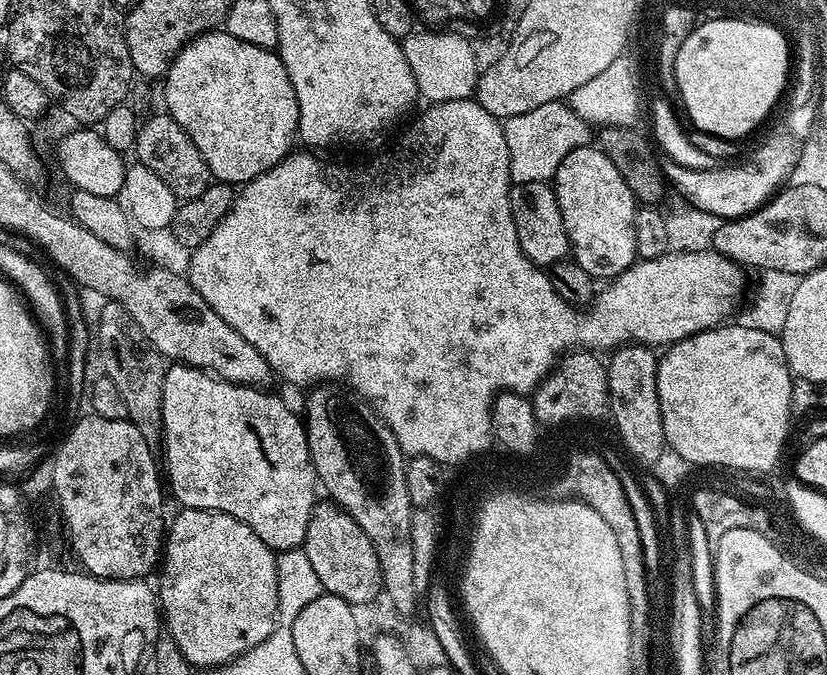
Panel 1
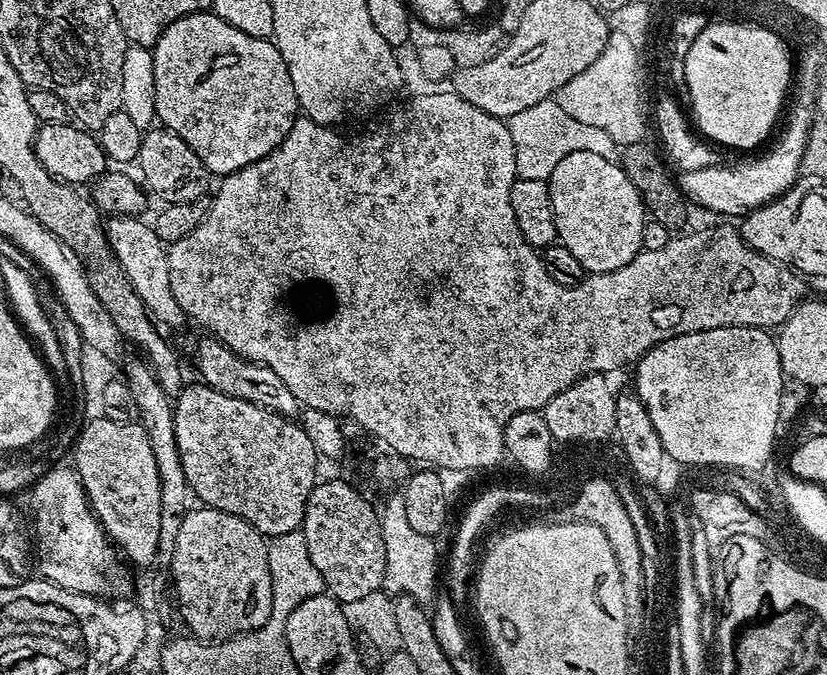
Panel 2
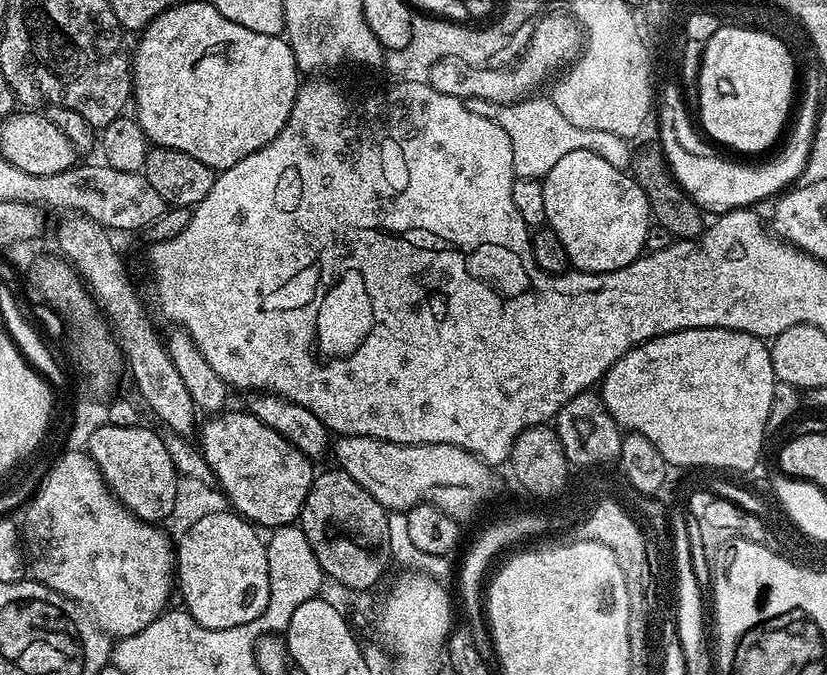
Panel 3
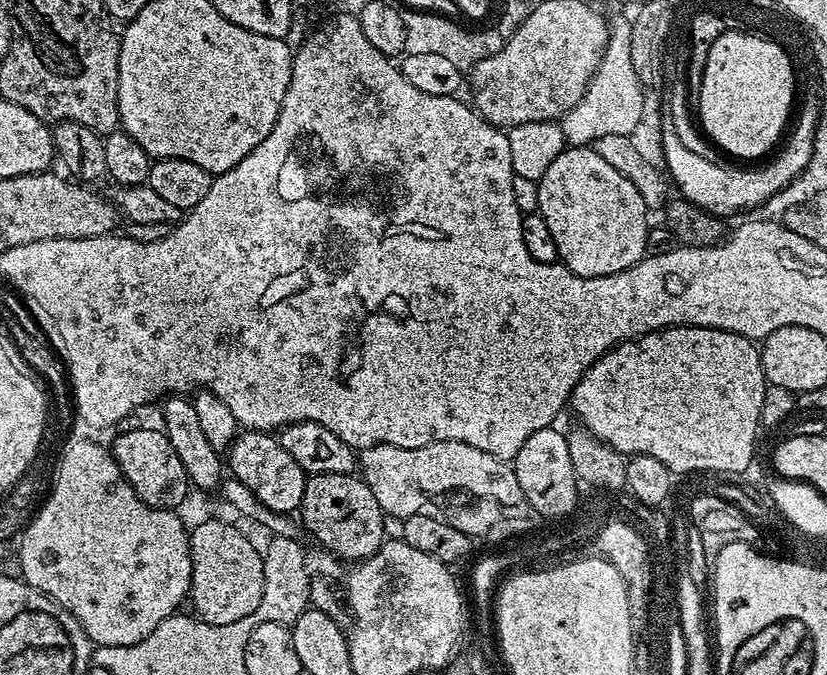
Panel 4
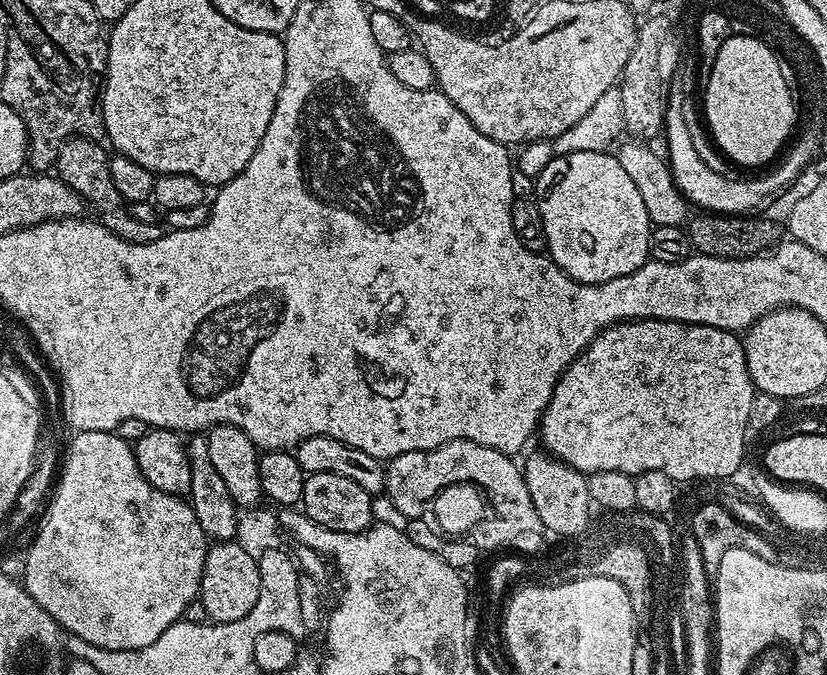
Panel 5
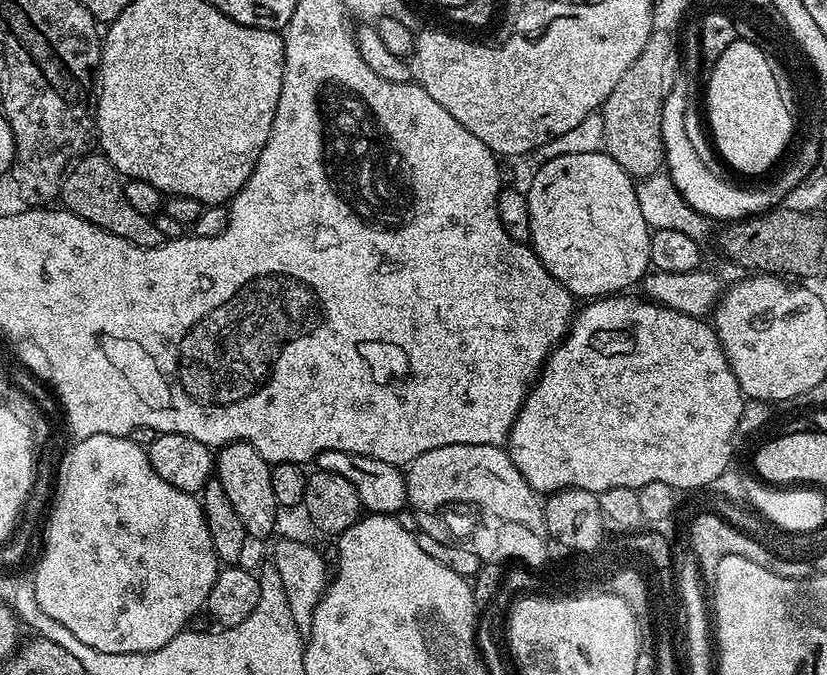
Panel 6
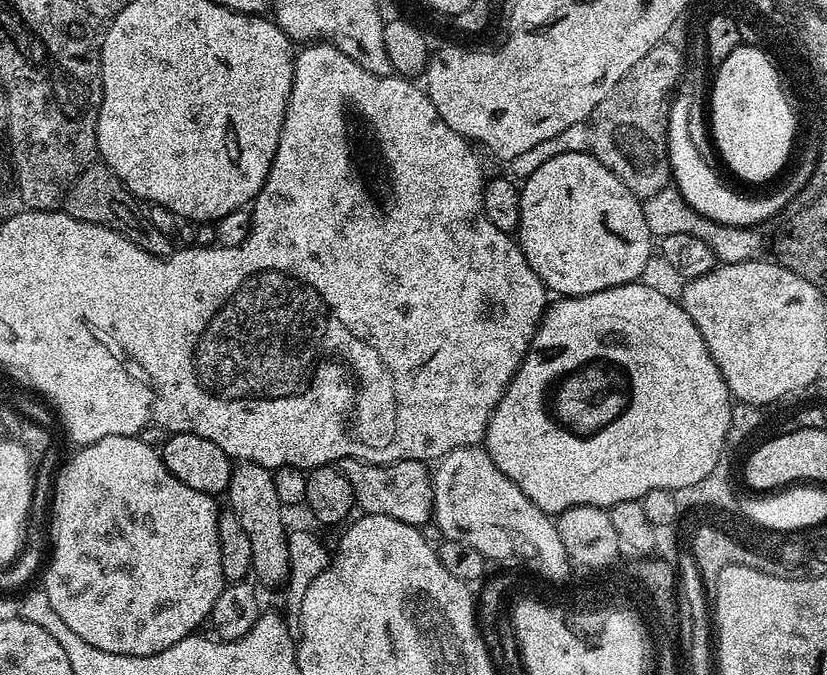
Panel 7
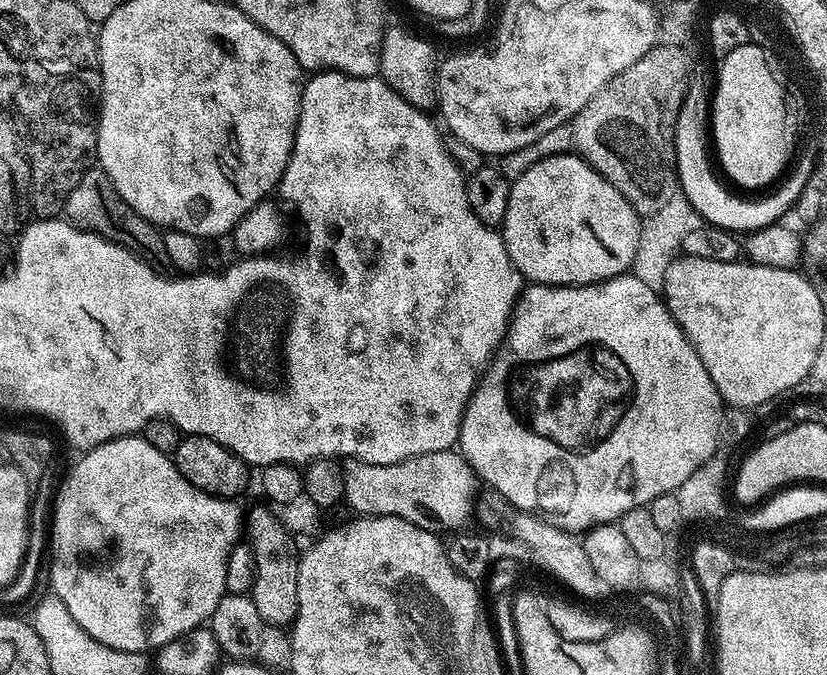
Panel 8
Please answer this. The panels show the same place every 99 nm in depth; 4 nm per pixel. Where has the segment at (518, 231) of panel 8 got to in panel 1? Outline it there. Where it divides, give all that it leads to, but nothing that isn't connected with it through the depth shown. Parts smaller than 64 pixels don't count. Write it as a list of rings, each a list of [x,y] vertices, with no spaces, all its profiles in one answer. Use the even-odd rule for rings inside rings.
[[[589,146],[566,154],[556,171],[554,187],[562,222],[566,222],[571,259],[582,266],[586,274],[597,281],[608,282],[636,263],[634,218],[638,201],[622,174],[618,174],[618,166],[610,162],[605,152]]]

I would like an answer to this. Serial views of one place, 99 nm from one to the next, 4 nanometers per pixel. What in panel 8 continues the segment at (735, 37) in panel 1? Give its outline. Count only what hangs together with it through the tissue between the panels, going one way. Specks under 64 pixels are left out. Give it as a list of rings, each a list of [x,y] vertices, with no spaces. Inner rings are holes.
[[[746,44],[738,46],[738,50],[730,50],[730,54],[726,54],[718,64],[718,69],[720,77],[716,80],[716,88],[714,84],[710,108],[712,104],[712,136],[716,139],[720,164],[734,183],[744,188],[767,189],[785,171],[784,159],[790,154],[783,142],[783,120],[786,115],[784,92],[771,73],[768,55],[756,44]]]

